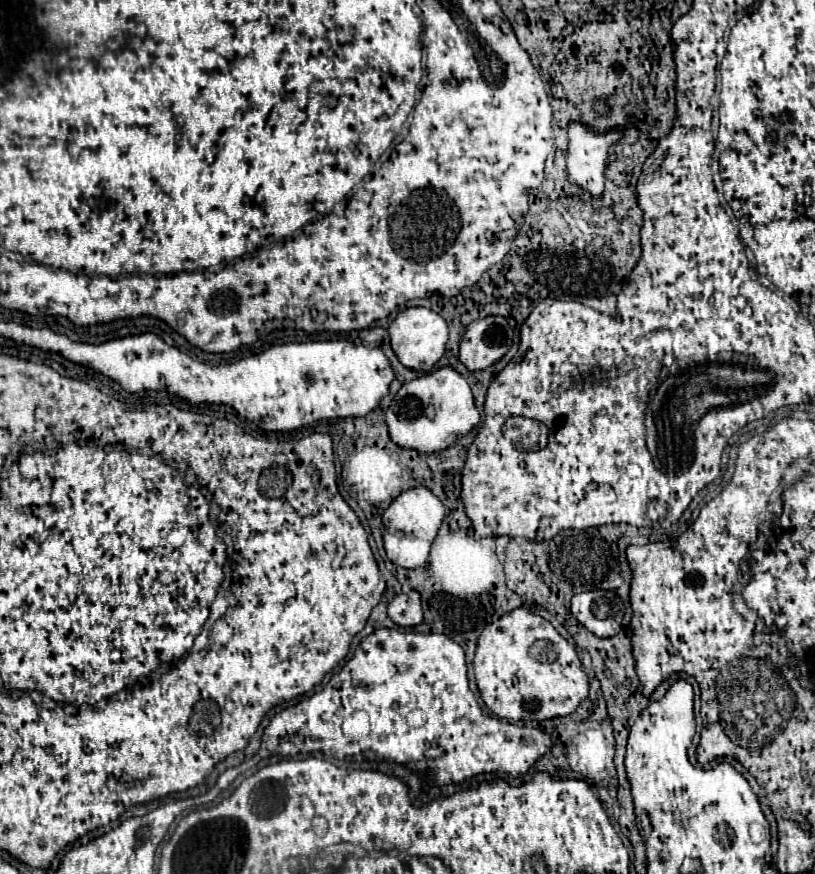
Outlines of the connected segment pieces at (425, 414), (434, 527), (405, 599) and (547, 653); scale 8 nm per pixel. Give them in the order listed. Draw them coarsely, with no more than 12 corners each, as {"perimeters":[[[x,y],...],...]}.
{"perimeters":[[[450,367],[400,387],[390,439],[418,453],[448,447],[480,421]],[[426,487],[404,491],[382,515],[388,559],[422,567],[444,505]],[[400,593],[388,603],[400,627],[422,623],[420,595]],[[526,609],[480,633],[474,675],[512,723],[570,715],[576,649]]]}

